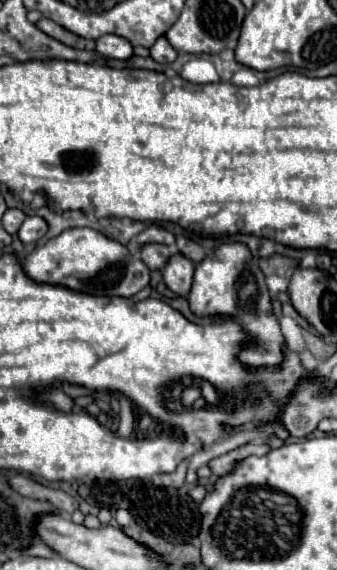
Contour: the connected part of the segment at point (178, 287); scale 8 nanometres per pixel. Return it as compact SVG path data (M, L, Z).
M173 255L169 259L169 263L163 269L163 281L165 285L179 297L187 297L191 291L191 281L193 281L193 273L195 267L189 259L185 259L183 255Z

